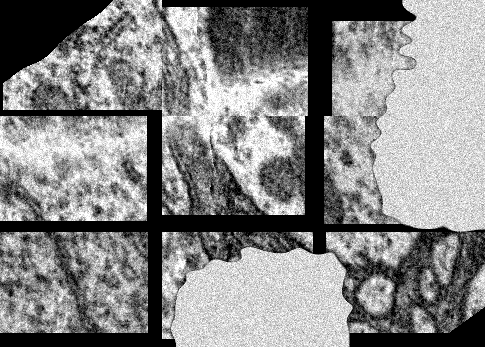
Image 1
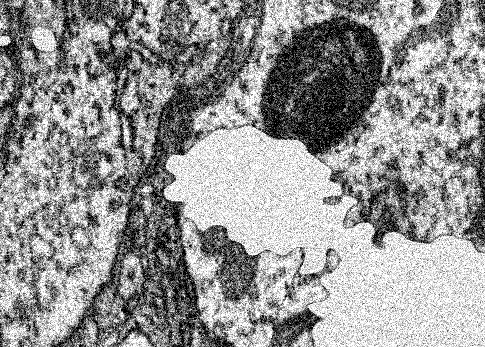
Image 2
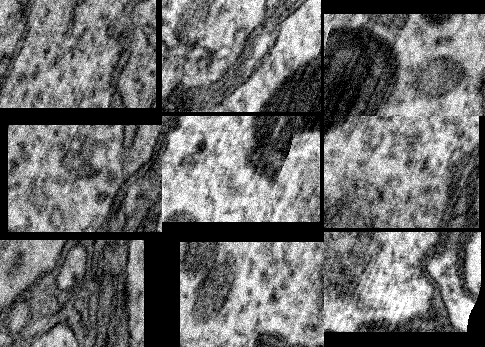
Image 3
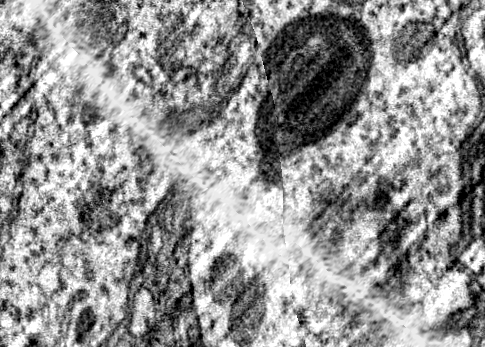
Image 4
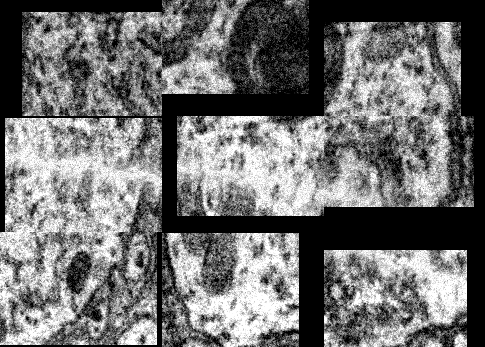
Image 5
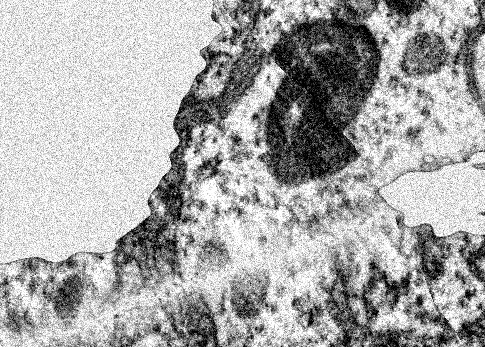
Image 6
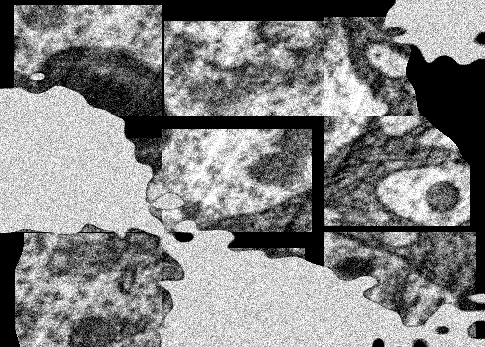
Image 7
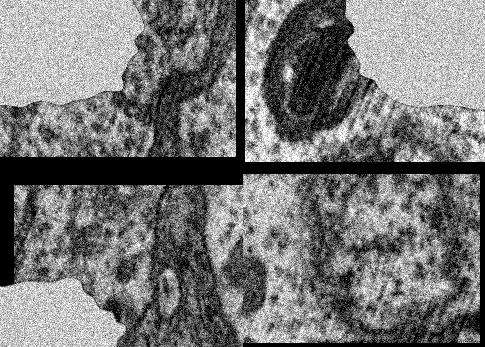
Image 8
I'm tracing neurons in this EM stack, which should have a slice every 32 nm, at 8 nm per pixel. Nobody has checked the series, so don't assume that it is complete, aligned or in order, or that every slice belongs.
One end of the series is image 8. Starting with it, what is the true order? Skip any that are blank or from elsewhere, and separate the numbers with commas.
8, 7, 6, 5, 4, 3, 2, 1

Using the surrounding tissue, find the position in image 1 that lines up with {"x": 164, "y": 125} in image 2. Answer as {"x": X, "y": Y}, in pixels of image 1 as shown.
{"x": 179, "y": 155}

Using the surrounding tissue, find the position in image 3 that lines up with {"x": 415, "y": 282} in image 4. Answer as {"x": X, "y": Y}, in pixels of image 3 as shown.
{"x": 383, "y": 282}

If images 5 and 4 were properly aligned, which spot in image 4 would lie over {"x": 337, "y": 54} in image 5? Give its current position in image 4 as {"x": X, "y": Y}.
{"x": 368, "y": 53}

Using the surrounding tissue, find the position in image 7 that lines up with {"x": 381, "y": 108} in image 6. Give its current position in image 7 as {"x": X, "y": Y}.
{"x": 108, "y": 31}

